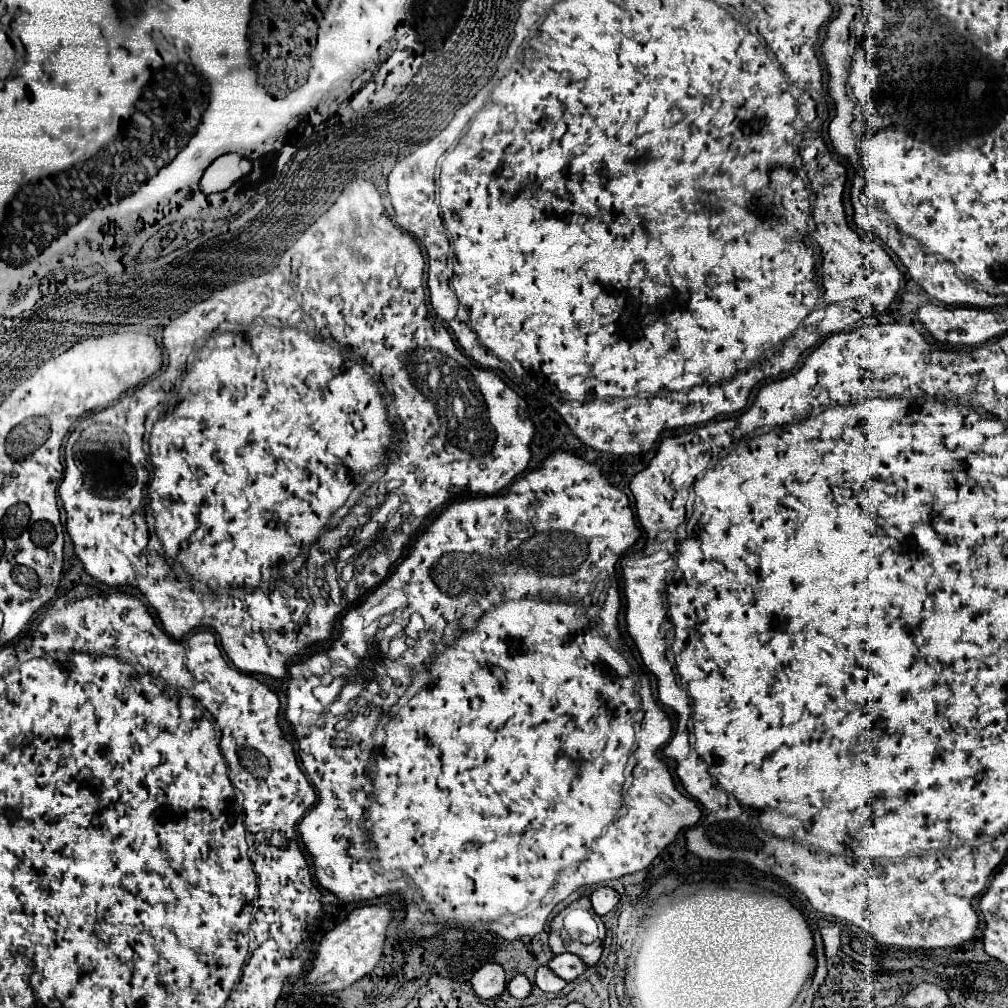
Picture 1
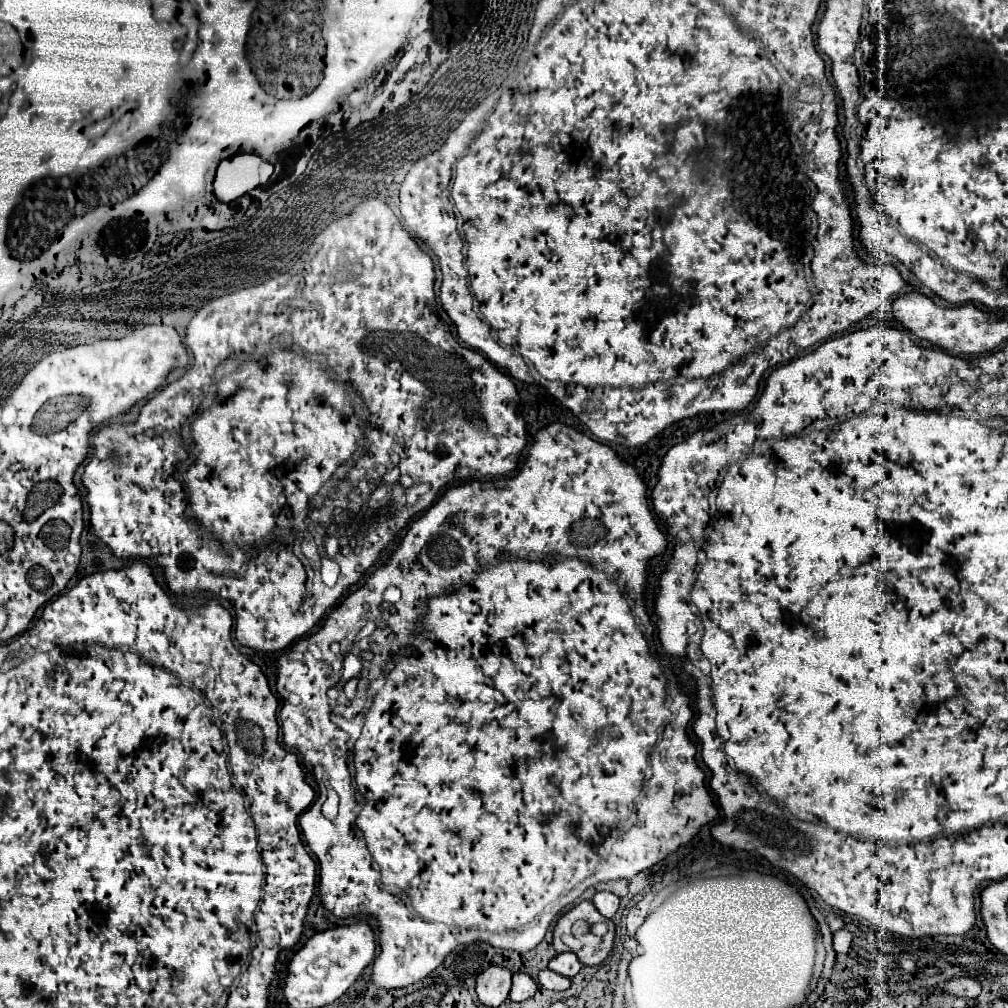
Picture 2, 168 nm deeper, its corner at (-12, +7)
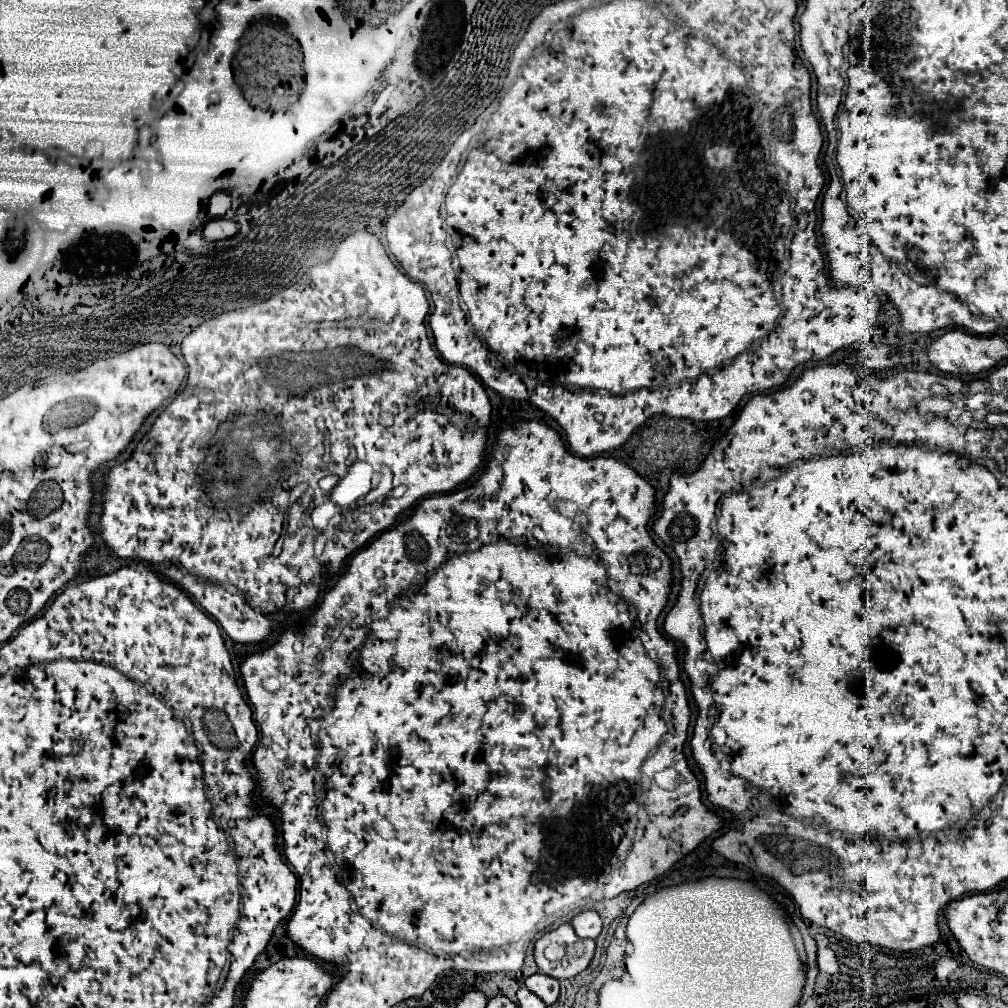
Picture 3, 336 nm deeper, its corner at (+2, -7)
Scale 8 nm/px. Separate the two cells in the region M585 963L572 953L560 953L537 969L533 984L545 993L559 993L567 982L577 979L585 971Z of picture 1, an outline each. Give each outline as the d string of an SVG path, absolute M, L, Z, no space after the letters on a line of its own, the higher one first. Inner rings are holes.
M569 952L553 956L553 959L545 966L550 967L556 977L564 979L566 982L577 979L586 968L580 957Z
M544 965L537 969L533 984L537 985L545 993L559 993L567 985L567 982L556 977L551 968Z

